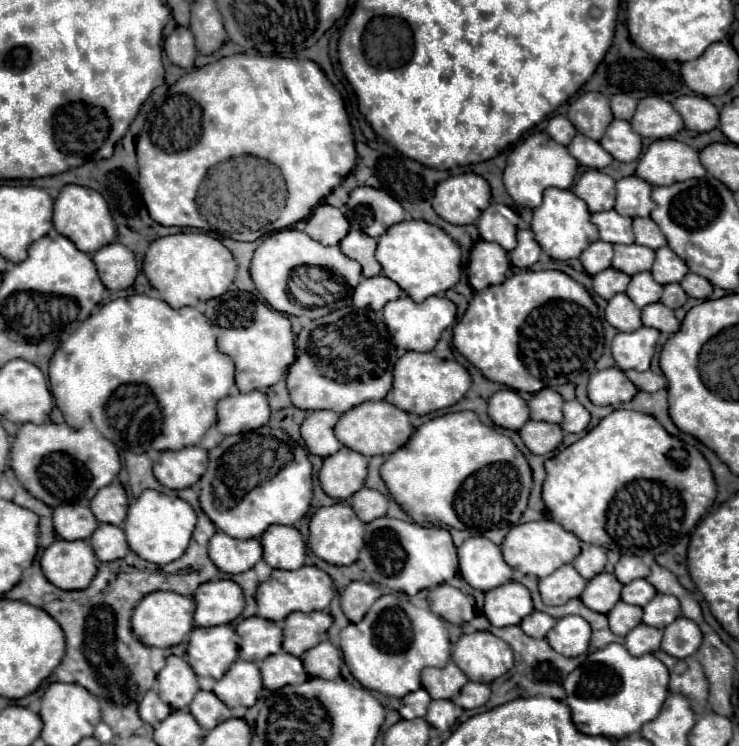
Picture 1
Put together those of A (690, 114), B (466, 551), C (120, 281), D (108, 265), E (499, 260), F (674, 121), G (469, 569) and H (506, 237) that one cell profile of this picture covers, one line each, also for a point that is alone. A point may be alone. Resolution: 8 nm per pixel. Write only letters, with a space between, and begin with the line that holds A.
A
B G
C D
E
F
H

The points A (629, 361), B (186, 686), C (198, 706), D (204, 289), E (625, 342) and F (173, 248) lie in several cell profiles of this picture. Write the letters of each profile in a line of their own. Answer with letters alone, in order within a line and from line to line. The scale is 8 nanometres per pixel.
A E
B
C
D F

